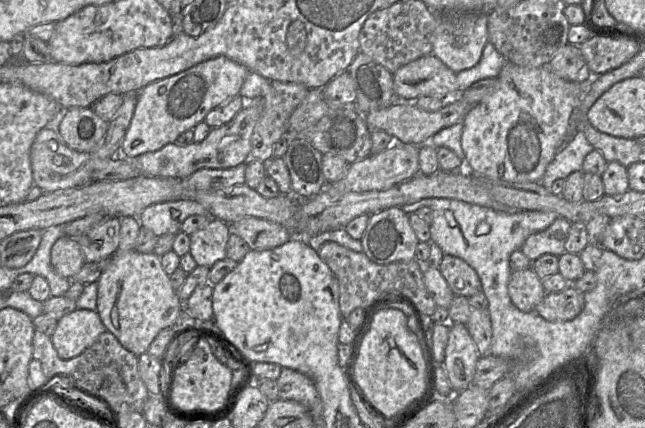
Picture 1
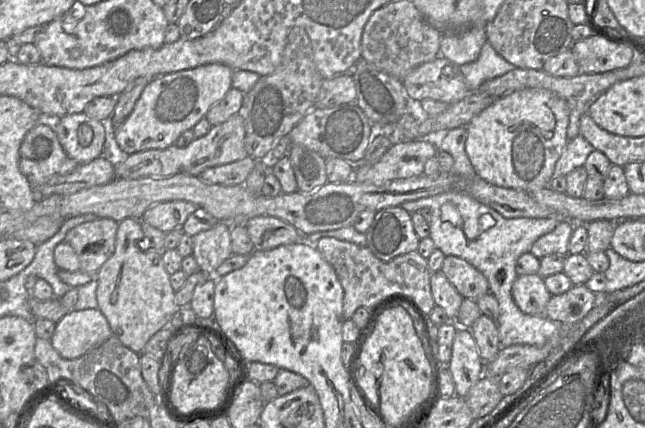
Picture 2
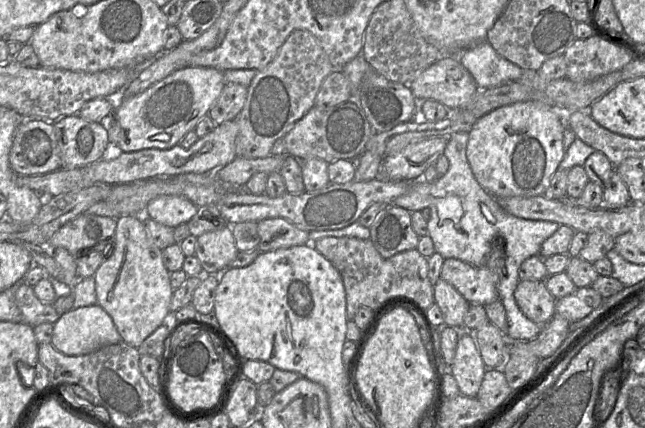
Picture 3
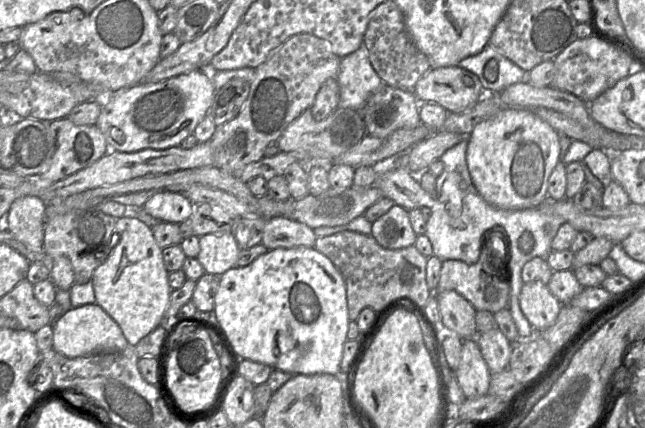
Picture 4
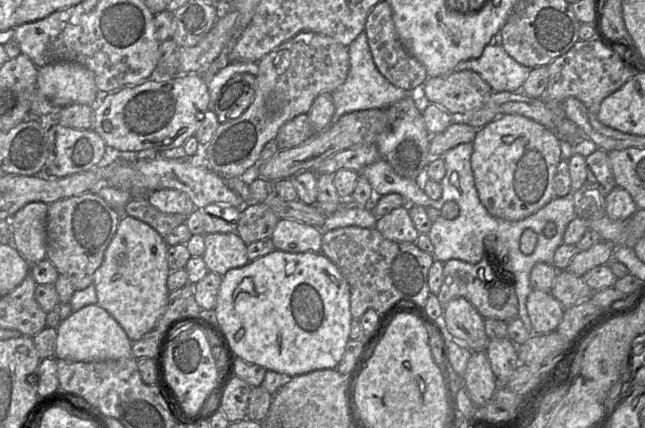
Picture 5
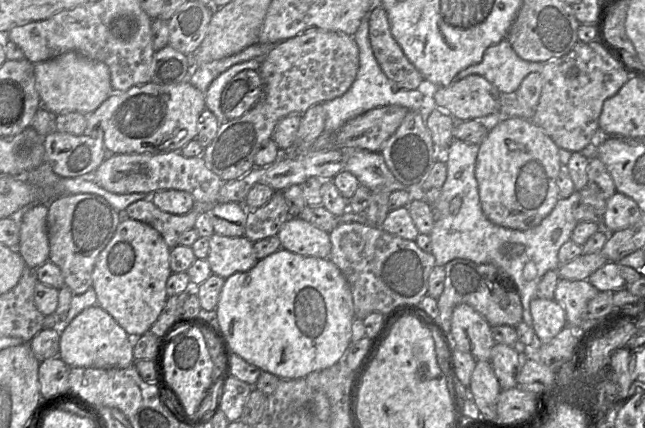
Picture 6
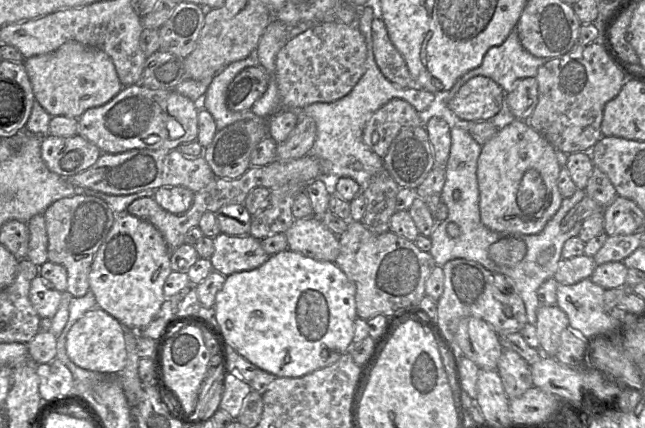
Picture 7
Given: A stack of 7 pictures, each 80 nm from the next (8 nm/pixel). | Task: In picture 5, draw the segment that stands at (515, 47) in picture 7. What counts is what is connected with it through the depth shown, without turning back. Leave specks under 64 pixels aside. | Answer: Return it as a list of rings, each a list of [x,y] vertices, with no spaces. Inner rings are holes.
[[[497,41],[486,45],[479,58],[461,61],[455,67],[477,72],[493,92],[520,91],[531,69],[513,59]]]

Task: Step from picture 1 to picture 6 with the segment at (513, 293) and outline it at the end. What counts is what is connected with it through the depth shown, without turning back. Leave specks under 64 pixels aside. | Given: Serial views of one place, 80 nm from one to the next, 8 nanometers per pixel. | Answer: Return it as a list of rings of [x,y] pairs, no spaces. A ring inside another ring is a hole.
[[[535,297],[530,302],[530,313],[539,343],[550,342],[567,325],[564,307],[554,299]]]

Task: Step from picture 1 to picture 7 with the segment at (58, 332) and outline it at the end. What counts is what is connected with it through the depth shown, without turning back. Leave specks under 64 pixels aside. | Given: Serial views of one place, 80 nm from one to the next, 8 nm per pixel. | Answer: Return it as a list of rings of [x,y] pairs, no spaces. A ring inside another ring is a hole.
[[[99,307],[87,311],[69,330],[66,354],[78,367],[104,374],[120,374],[126,366],[126,344],[123,325]]]

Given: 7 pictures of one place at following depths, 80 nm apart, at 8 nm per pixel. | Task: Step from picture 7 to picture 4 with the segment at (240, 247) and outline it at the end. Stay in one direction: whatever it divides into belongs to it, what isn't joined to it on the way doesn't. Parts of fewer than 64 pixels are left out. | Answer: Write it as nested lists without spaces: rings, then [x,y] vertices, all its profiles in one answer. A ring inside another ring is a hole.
[[[232,232],[210,233],[199,237],[197,259],[205,273],[221,276],[237,266],[240,248]]]

